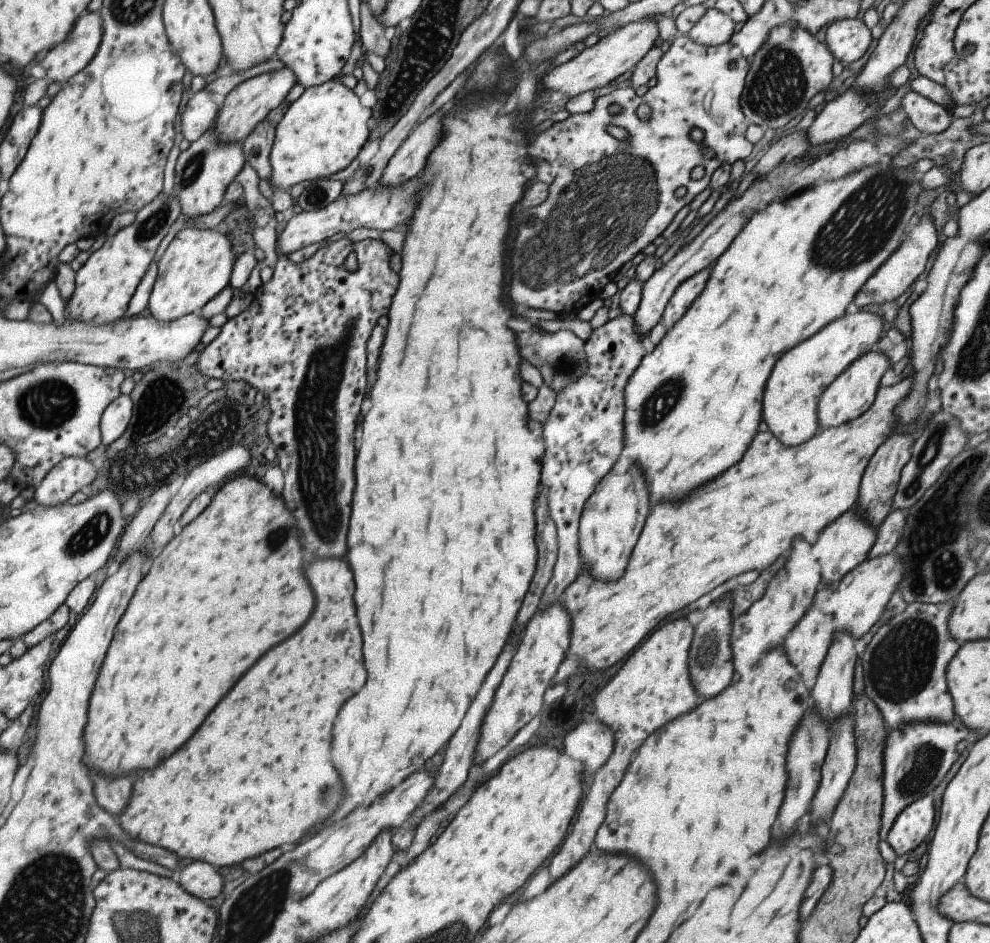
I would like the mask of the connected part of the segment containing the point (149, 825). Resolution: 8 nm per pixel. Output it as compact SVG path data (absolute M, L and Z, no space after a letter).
M319 558L319 560L311 562L305 570L305 576L309 580L309 586L311 586L311 592L315 598L313 614L309 616L305 626L299 628L291 638L283 640L281 644L277 644L275 648L265 652L265 656L261 656L261 660L257 660L257 664L253 664L253 672L249 668L249 672L245 672L245 676L241 676L241 680L237 680L237 684L219 700L217 708L213 708L213 712L209 714L209 722L205 720L201 724L201 728L197 728L193 738L187 740L181 748L177 748L177 752L173 752L173 756L169 756L167 760L161 760L159 766L155 766L151 770L135 772L135 782L131 786L133 792L131 792L129 804L124 806L124 810L117 816L118 825L127 836L131 837L131 840L161 846L166 851L169 850L169 852L177 854L179 858L203 860L203 862L209 862L213 866L231 866L231 864L243 862L245 858L253 858L253 856L259 856L267 850L273 850L281 844L297 842L303 834L321 826L323 818L327 820L335 812L335 808L339 806L341 796L343 796L343 788L337 786L339 778L329 776L331 728L333 728L333 720L335 720L341 704L349 696L353 696L357 690L361 690L361 686L365 684L365 670L363 670L363 660L361 660L361 634L359 634L359 626L357 626L357 618L355 618L355 606L351 600L353 578L351 578L347 564L343 560L337 560L337 558Z

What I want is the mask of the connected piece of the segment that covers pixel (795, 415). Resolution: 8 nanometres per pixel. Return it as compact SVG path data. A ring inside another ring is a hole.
M871 310L844 314L826 324L823 330L819 330L805 342L787 350L777 360L763 392L763 420L769 432L781 444L797 446L821 432L817 420L820 394L858 356L875 349L881 334L881 321Z

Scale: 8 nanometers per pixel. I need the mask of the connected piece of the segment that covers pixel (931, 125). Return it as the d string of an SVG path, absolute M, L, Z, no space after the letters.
M915 91L905 94L901 101L901 109L909 122L925 135L942 133L953 120L949 109L931 102Z

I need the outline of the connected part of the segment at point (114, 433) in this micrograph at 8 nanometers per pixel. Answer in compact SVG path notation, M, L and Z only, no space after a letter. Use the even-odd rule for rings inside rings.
M119 394L114 398L100 415L100 442L108 445L119 438L127 428L132 414L132 402L128 395Z

